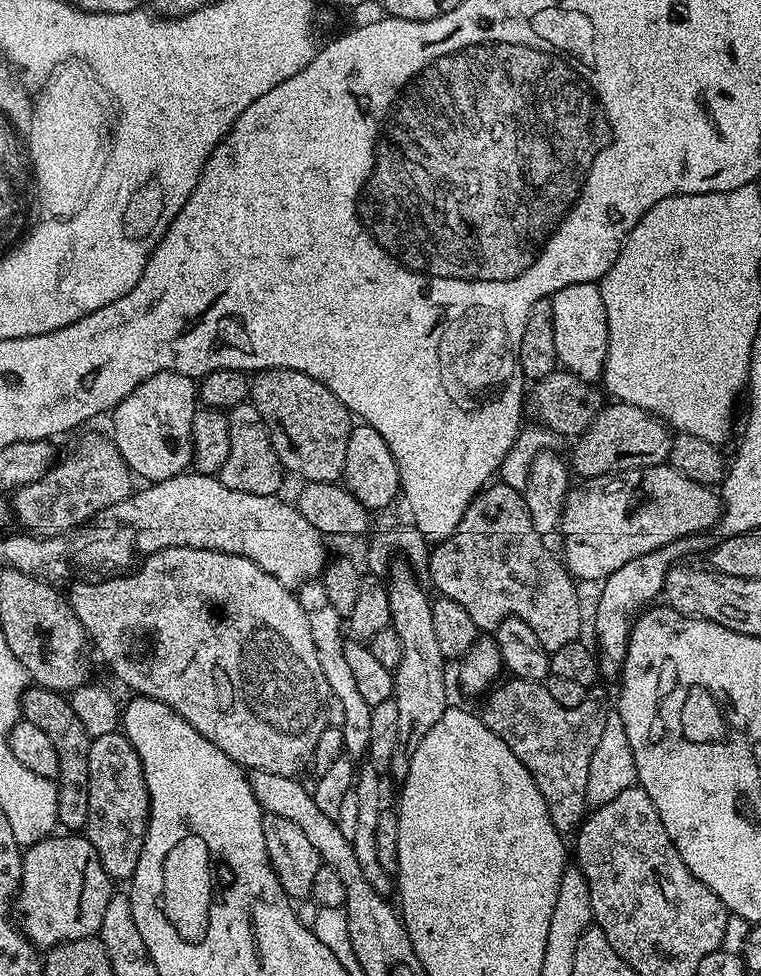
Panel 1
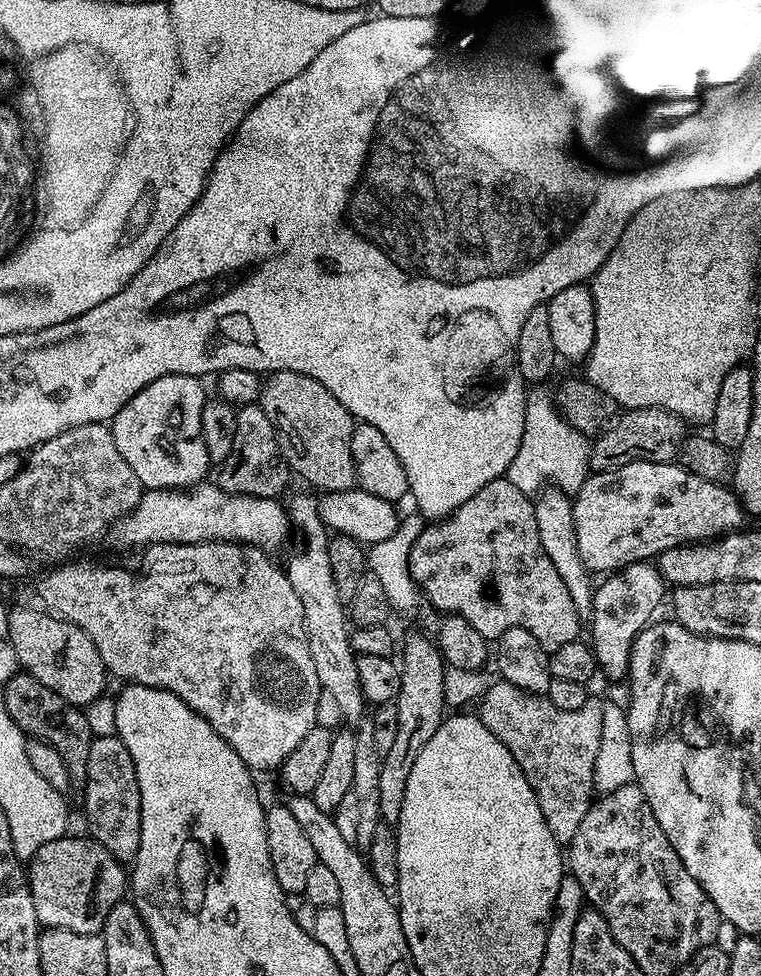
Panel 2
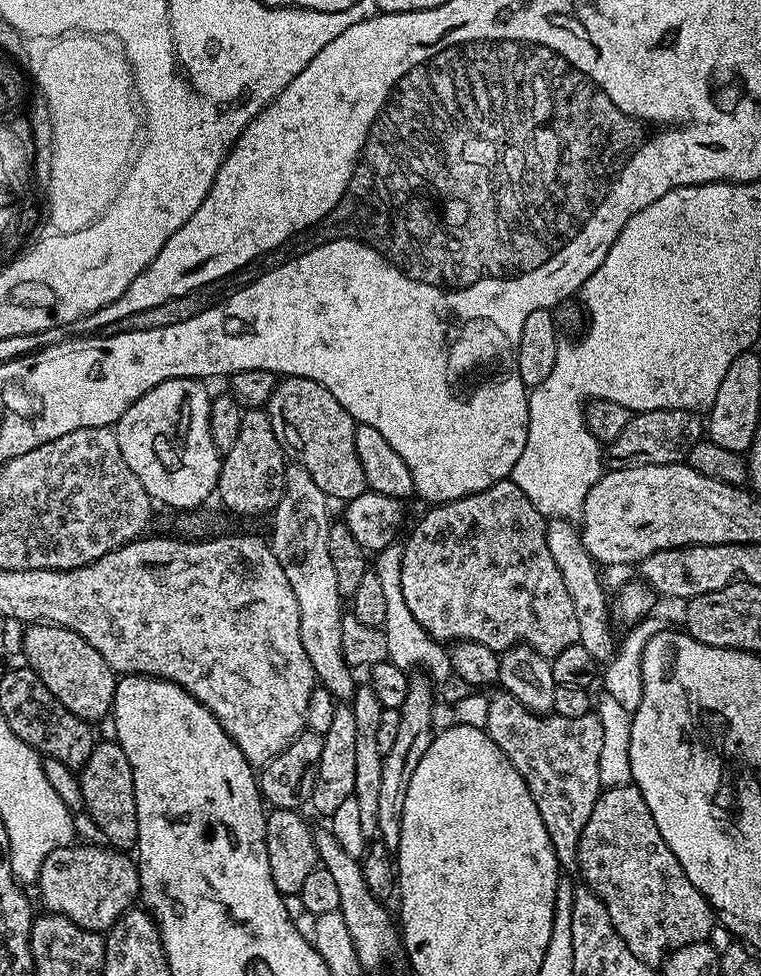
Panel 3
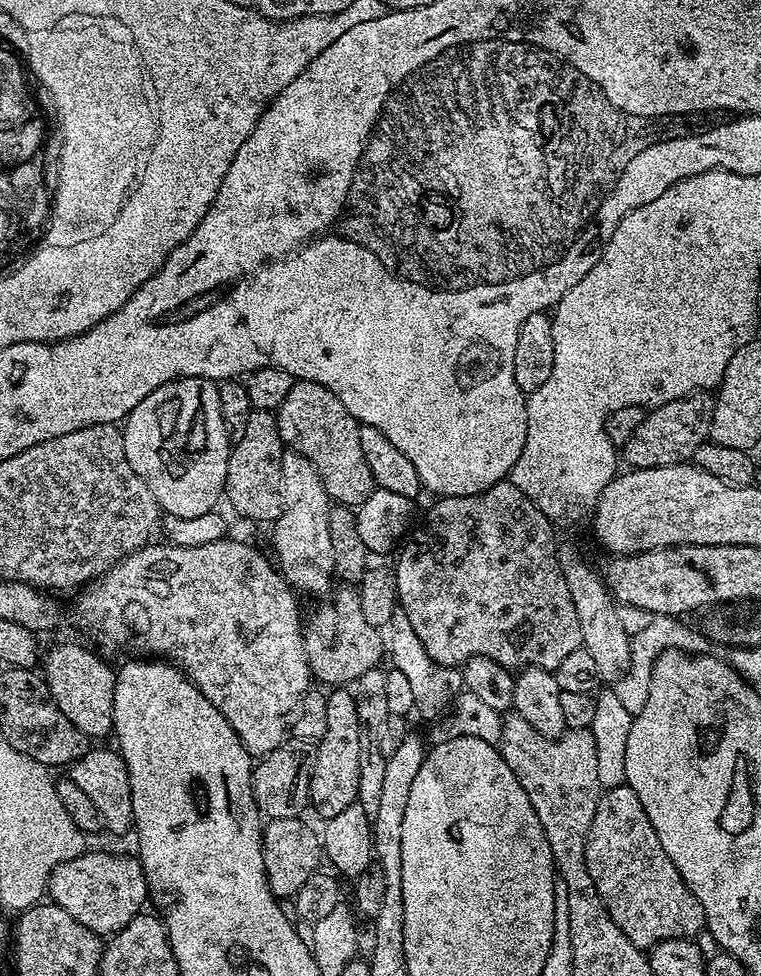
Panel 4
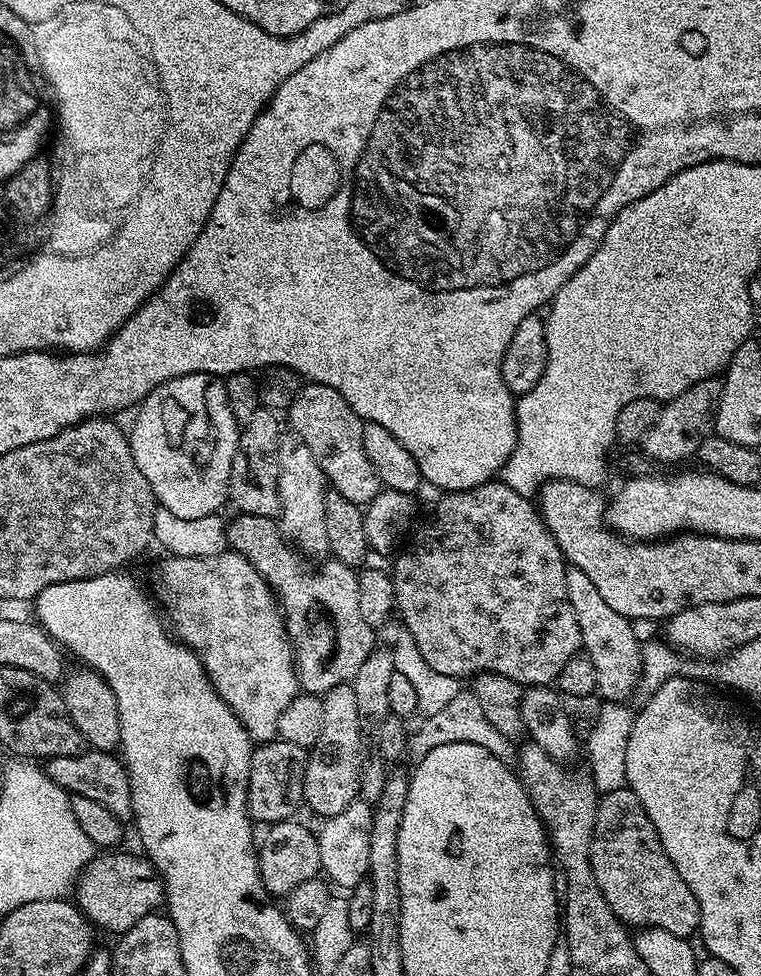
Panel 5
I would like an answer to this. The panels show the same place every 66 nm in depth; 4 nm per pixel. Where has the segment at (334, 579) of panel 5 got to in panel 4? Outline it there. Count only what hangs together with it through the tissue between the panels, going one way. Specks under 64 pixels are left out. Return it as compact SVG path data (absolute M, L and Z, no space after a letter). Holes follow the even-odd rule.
M340 586L335 589L335 596L336 626L334 635L331 637L331 639L333 638L332 645L329 648L322 649L317 656L315 653L311 657L310 672L315 679L317 676L321 680L321 682L319 681L321 685L348 686L356 681L359 676L366 674L366 670L381 667L386 655L380 637L381 629L370 626L370 622L366 622L366 618L362 614L359 591L352 586Z

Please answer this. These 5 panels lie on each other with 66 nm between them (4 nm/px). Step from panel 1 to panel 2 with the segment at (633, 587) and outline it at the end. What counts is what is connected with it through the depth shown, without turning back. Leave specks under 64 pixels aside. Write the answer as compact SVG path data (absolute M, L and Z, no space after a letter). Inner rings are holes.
M651 561L632 563L626 568L621 568L616 573L611 573L603 580L606 581L601 585L599 583L593 591L592 615L590 617L590 623L592 623L590 632L592 637L590 637L590 643L601 675L603 676L604 674L609 683L622 682L627 679L633 642L636 640L638 633L647 627L655 617L654 612L661 604L663 598L665 601L668 588L664 582L664 576L660 573L659 567Z

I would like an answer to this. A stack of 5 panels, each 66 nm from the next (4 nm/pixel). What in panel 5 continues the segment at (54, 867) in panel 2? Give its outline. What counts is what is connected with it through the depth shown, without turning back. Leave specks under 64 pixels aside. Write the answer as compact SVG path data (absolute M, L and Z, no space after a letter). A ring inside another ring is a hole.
M112 850L107 854L97 855L80 873L74 889L74 903L83 912L89 924L97 929L105 928L108 932L116 932L115 934L130 930L130 926L134 926L138 918L146 918L164 904L164 883L160 881L160 873L156 871L156 867L143 855L131 856L128 852L120 851Z

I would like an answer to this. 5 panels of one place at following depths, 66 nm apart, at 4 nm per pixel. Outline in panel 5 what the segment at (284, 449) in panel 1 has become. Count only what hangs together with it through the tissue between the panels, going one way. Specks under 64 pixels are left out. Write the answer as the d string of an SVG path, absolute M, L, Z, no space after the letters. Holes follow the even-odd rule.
M305 383L298 398L294 398L294 402L286 409L286 424L292 427L289 429L297 438L310 446L310 454L318 458L318 466L322 466L322 474L331 491L342 494L346 502L367 506L382 491L381 482L362 446L365 421L353 410L350 402L338 394L338 390L321 384Z

